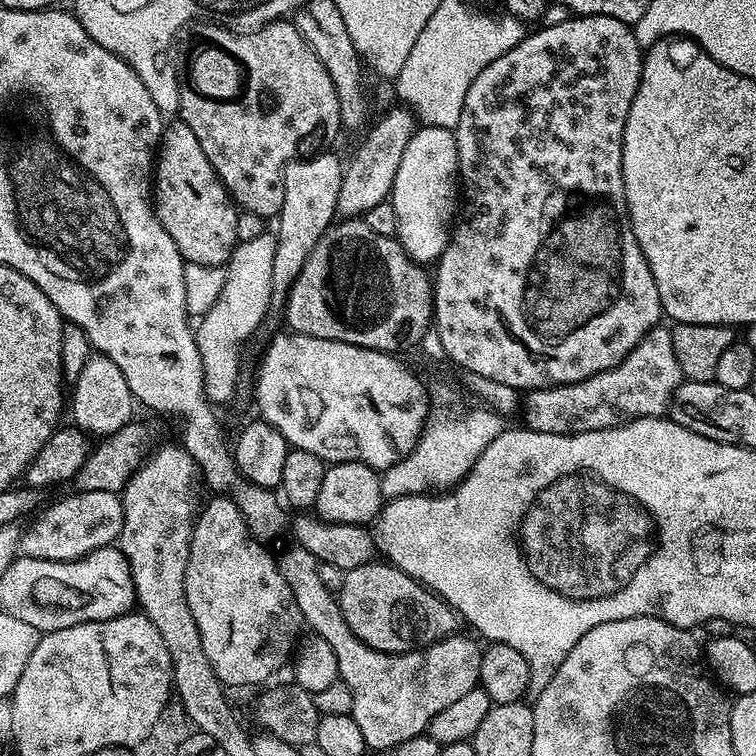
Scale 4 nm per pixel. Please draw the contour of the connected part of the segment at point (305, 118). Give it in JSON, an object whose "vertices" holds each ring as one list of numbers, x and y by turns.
{"vertices":[[292,22,268,24,257,32,236,32,236,66,238,88,230,96,200,96,200,90,192,82,194,74,181,75,178,116,186,122,186,126,190,126,190,130,194,130,202,146,202,154,210,158,210,166,214,166,233,201,243,211,272,218,282,206,284,167,293,160,325,151,331,145,328,143,342,132,338,94,334,94,334,82,330,82,326,66,318,62,318,54,310,50]]}

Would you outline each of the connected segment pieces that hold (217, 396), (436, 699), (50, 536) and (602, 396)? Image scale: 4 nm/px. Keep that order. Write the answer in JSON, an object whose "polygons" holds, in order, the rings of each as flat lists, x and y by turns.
{"polygons":[[[272,234,237,243,226,265,226,286,222,286,218,302,210,306,205,316,199,317,195,329,196,345,198,354,202,354,204,395,213,405,221,406,235,394,236,382,240,378,240,343,255,334,268,308,273,307,270,274,274,274,275,249,276,237]],[[293,543,284,553,279,553,278,563,282,578,286,578,286,586,290,586,294,602,300,611,300,619,313,633,320,635,330,644,337,658,339,679,350,686,350,694,354,694,354,706,351,716,358,722,358,730,362,730,362,738,369,749,383,750,393,748,427,733,428,723,438,714,438,710,446,710,453,702,458,702,462,694,466,694,480,682,480,653,481,645,476,645,475,639,467,640,461,634,453,634,444,640,427,644,425,648,416,648,413,652,379,652,366,646,346,626,346,618,342,618,337,597,334,592,323,584,319,577,321,563,302,545]],[[77,491,73,495,49,503,35,517,37,520,23,529,23,555,39,560,80,560,99,548,109,547,119,537,124,502,117,493]],[[657,326,645,334,642,342,618,366,602,370,582,382,529,391,522,400,522,424,542,434,573,436,579,432,617,428,638,418,664,416,671,409,672,395,681,382,671,331]]]}

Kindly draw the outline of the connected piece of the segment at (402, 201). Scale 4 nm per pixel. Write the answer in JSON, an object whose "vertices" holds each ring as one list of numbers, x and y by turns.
{"vertices":[[421,127,410,138,410,146,406,146,402,162,398,162,398,174,390,197,394,214,398,216,395,239,400,241,405,254,417,265,431,265,446,250,450,221,458,212,459,184,460,163,455,131,451,128]]}

